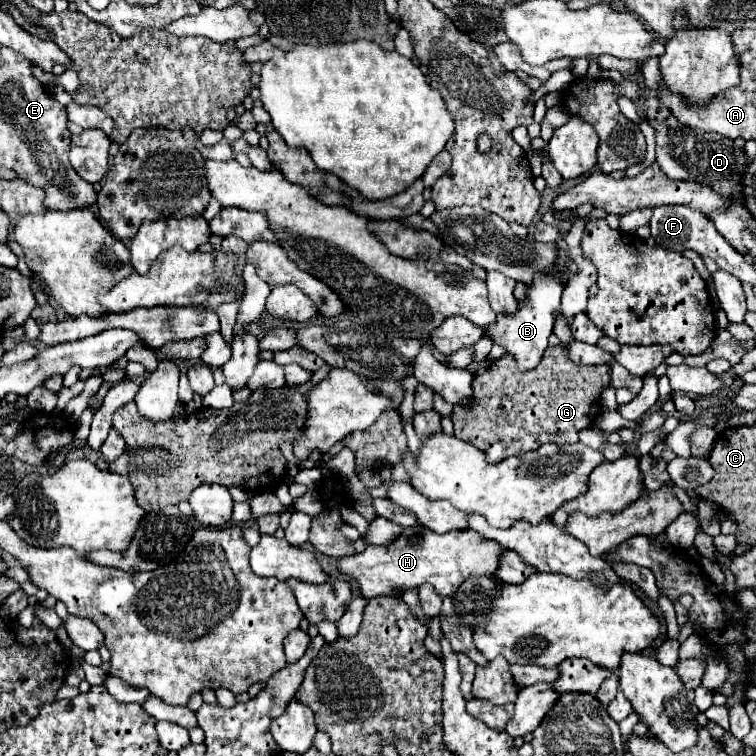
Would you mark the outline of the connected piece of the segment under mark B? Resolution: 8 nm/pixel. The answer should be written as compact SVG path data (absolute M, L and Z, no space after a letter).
M556 247L556 259L554 259L550 271L534 273L534 279L526 289L526 297L524 297L524 301L518 303L516 313L514 315L500 313L496 317L496 323L492 323L484 329L484 335L494 339L494 343L504 345L506 351L516 357L518 367L522 371L534 369L540 363L542 353L548 347L548 337L552 335L552 329L554 329L556 311L560 311L560 305L562 305L560 299L562 299L562 291L566 287L566 281L564 281L566 273L570 273L570 257Z

